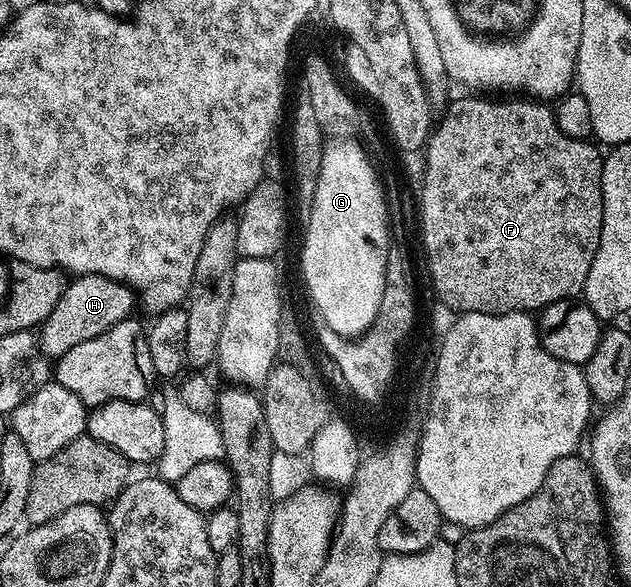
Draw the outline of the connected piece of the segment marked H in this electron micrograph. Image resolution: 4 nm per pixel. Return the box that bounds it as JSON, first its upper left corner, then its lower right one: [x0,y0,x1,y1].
[38,275,137,360]

